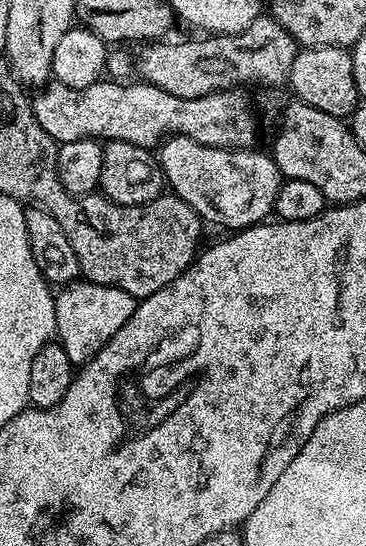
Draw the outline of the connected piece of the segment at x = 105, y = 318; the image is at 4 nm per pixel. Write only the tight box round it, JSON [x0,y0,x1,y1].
[54,278,136,366]

